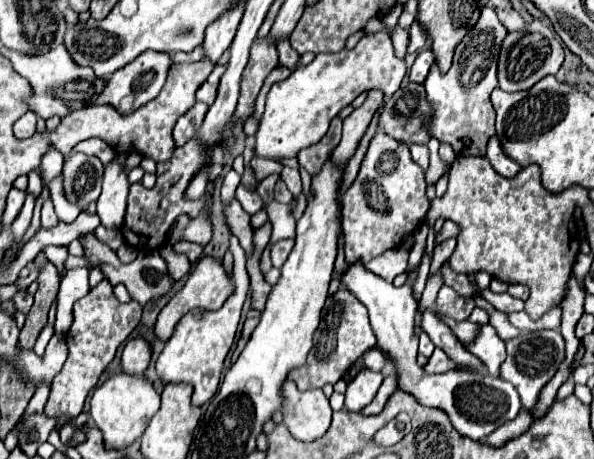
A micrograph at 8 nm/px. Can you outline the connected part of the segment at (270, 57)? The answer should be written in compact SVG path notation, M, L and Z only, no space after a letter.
M270 38L256 40L250 50L250 57L242 74L240 95L236 107L238 120L246 120L254 112L254 100L266 80L266 76L276 68L278 52Z

